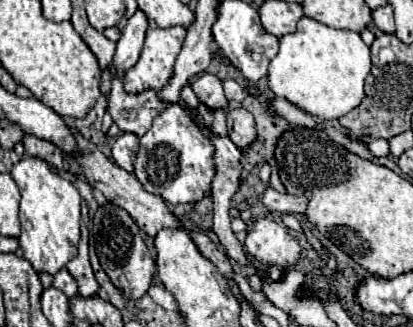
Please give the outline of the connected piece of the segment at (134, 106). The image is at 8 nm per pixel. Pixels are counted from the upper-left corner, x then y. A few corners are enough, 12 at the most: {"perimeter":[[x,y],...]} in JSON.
{"perimeter":[[113,79],[107,111],[121,131],[141,137],[173,103],[157,91],[127,95]]}

